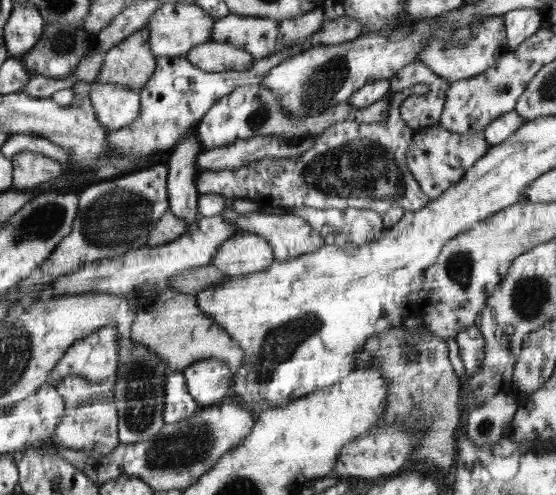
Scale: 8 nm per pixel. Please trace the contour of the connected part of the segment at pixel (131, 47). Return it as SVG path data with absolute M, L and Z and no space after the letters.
M144 27L107 51L96 80L126 85L139 93L155 73L157 64L158 58L151 51L150 35Z

